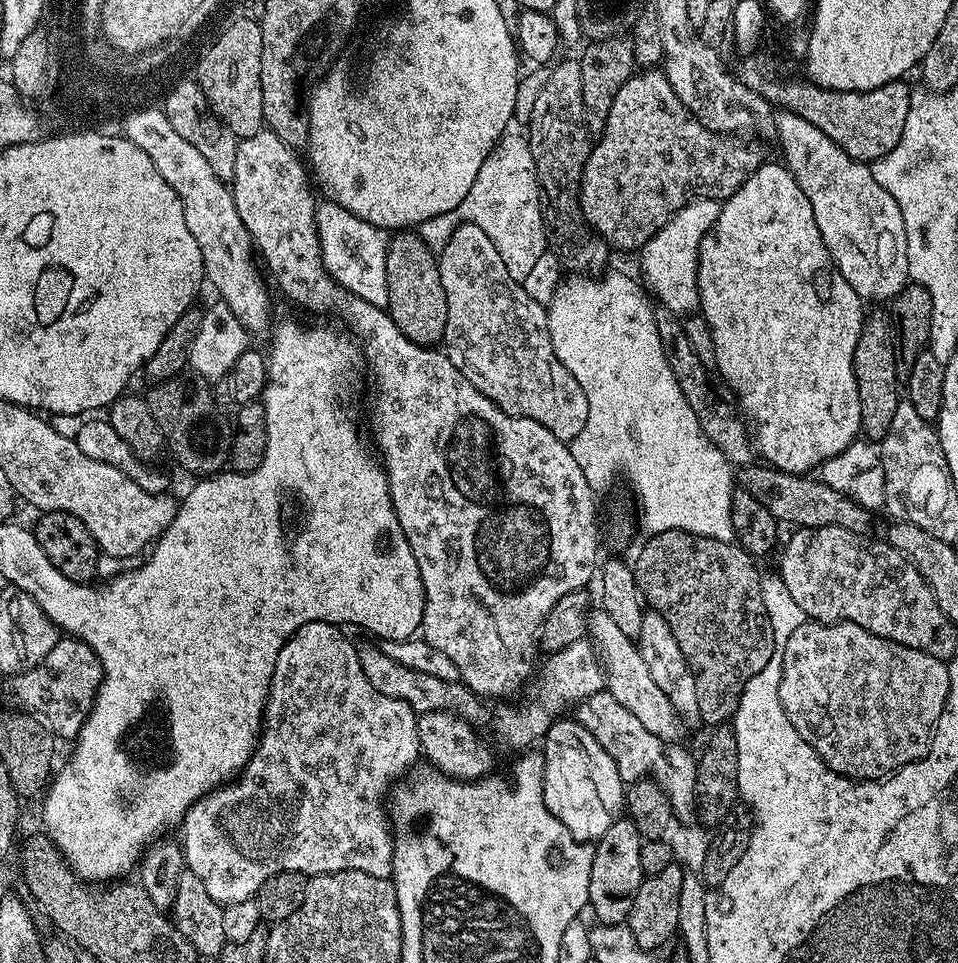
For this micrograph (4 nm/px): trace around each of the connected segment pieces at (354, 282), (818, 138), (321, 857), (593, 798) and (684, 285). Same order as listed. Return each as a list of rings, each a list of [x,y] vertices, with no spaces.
[[[348,216],[345,221],[344,228],[328,228],[320,232],[320,253],[328,275],[358,298],[387,309],[386,254],[389,233],[383,228],[373,228],[357,216]]]
[[[779,109],[775,115],[775,139],[780,142],[780,148],[784,151],[783,163],[798,182],[802,194],[806,194],[814,222],[822,234],[822,242],[828,247],[828,253],[832,255],[837,270],[865,301],[891,301],[910,280],[906,222],[902,222],[902,210],[898,210],[898,202],[894,202],[894,198],[890,198],[890,194],[882,190],[882,186],[878,186],[867,163],[850,158],[850,154],[842,151],[829,136],[822,134],[820,127],[814,126],[788,109]]]
[[[310,622],[303,624],[295,634],[282,646],[278,654],[276,669],[272,675],[272,686],[268,689],[270,707],[266,712],[266,723],[263,725],[255,752],[248,759],[248,765],[238,778],[225,783],[219,788],[213,788],[207,796],[192,803],[192,809],[184,816],[184,862],[190,871],[206,886],[206,890],[221,906],[240,904],[250,900],[270,878],[279,872],[302,872],[311,878],[320,876],[323,872],[341,872],[342,870],[362,870],[366,874],[374,874],[374,878],[389,879],[392,875],[392,850],[394,847],[394,832],[390,827],[390,816],[386,811],[386,793],[390,785],[397,779],[399,772],[407,773],[413,767],[416,755],[421,755],[419,730],[417,728],[418,713],[406,702],[398,698],[390,698],[374,686],[370,686],[370,678],[362,670],[362,662],[356,653],[357,645],[351,644],[343,636],[341,629],[326,622]]]
[[[561,718],[548,727],[542,737],[542,751],[544,753],[544,805],[570,830],[575,840],[595,842],[610,830],[615,820],[621,819],[626,808],[626,782],[618,774],[618,766],[614,766],[614,758],[606,754],[606,750],[575,718]]]
[[[711,197],[693,200],[676,212],[670,222],[640,250],[640,266],[647,284],[660,300],[658,302],[677,316],[693,313],[699,307],[697,266],[700,244],[704,239],[704,234],[717,220],[720,205],[717,199]]]

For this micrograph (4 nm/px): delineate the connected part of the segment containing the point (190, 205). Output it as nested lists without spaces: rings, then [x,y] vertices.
[[[159,107],[144,108],[141,112],[130,113],[124,120],[122,132],[127,140],[134,142],[152,159],[164,181],[172,187],[174,194],[178,194],[178,198],[182,202],[186,226],[190,230],[190,234],[194,234],[194,242],[198,242],[198,250],[202,250],[202,262],[207,283],[209,285],[212,283],[216,287],[216,292],[220,295],[217,297],[223,304],[230,306],[230,310],[234,310],[234,318],[238,318],[238,322],[242,322],[242,326],[248,333],[256,334],[256,332],[264,331],[267,333],[269,331],[268,288],[264,285],[259,270],[252,265],[252,252],[254,256],[252,237],[249,236],[242,218],[238,218],[238,210],[234,206],[229,185],[220,180],[218,174],[214,174],[214,170],[210,170],[206,158],[202,158],[202,154],[198,154],[198,150],[194,150],[194,146],[190,146],[190,142],[186,142],[186,138],[182,138],[176,133],[174,126],[170,126],[166,114]]]

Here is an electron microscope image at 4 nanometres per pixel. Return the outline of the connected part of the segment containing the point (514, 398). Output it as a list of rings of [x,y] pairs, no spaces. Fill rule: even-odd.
[[[464,223],[458,225],[451,235],[450,240],[446,242],[445,248],[438,253],[438,259],[440,262],[442,290],[446,290],[446,310],[448,311],[442,348],[450,358],[450,362],[454,362],[454,366],[458,366],[462,378],[466,378],[466,382],[470,382],[470,386],[474,386],[474,390],[478,390],[483,396],[490,398],[490,402],[497,404],[506,414],[530,418],[534,422],[546,426],[546,430],[550,430],[550,434],[554,434],[554,438],[569,442],[578,434],[582,434],[582,430],[586,426],[586,418],[588,417],[586,394],[582,390],[582,386],[578,386],[578,378],[574,378],[574,374],[570,374],[570,370],[566,370],[566,366],[562,366],[558,354],[554,354],[554,346],[550,342],[550,330],[548,329],[547,307],[538,302],[534,302],[534,299],[526,294],[526,290],[523,288],[522,284],[515,281],[514,278],[510,278],[510,273],[506,270],[501,255],[499,255],[498,251],[494,248],[494,243],[490,242],[490,238],[476,225]]]

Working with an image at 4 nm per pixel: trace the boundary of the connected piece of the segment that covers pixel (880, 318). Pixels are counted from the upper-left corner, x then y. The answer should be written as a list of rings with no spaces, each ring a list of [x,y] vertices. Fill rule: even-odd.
[[[869,311],[864,317],[864,329],[858,338],[858,346],[854,346],[854,374],[858,382],[858,402],[860,403],[860,431],[869,441],[880,442],[890,429],[894,412],[902,401],[902,380],[896,375],[894,362],[894,334],[892,318],[887,311]]]

